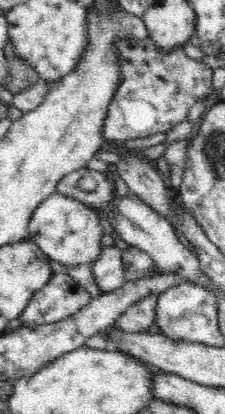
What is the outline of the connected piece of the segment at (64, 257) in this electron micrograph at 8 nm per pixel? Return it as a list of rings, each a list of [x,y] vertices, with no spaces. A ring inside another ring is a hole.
[[[55,192],[50,195],[43,203],[35,208],[35,213],[29,221],[29,239],[34,241],[43,253],[48,255],[49,260],[59,262],[63,265],[81,265],[81,263],[91,264],[98,258],[101,253],[101,237],[103,228],[100,218],[89,206],[86,206],[77,199],[63,195],[61,192]]]

